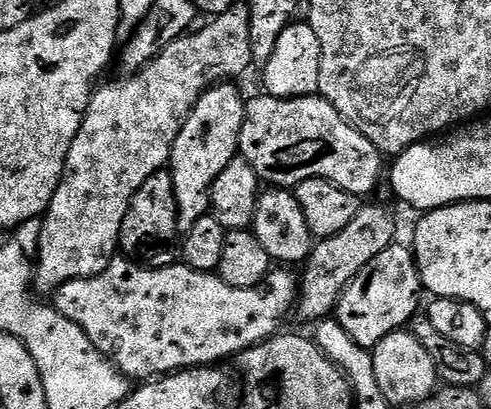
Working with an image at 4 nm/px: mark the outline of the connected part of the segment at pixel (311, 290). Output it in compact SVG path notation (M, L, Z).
M362 205L361 211L339 232L330 238L320 239L314 245L312 254L304 263L299 274L299 293L295 307L296 317L301 317L305 322L320 323L328 319L336 311L337 301L341 298L341 293L355 280L355 276L361 270L379 256L387 247L394 245L397 234L397 226L393 223L393 218L381 206Z

